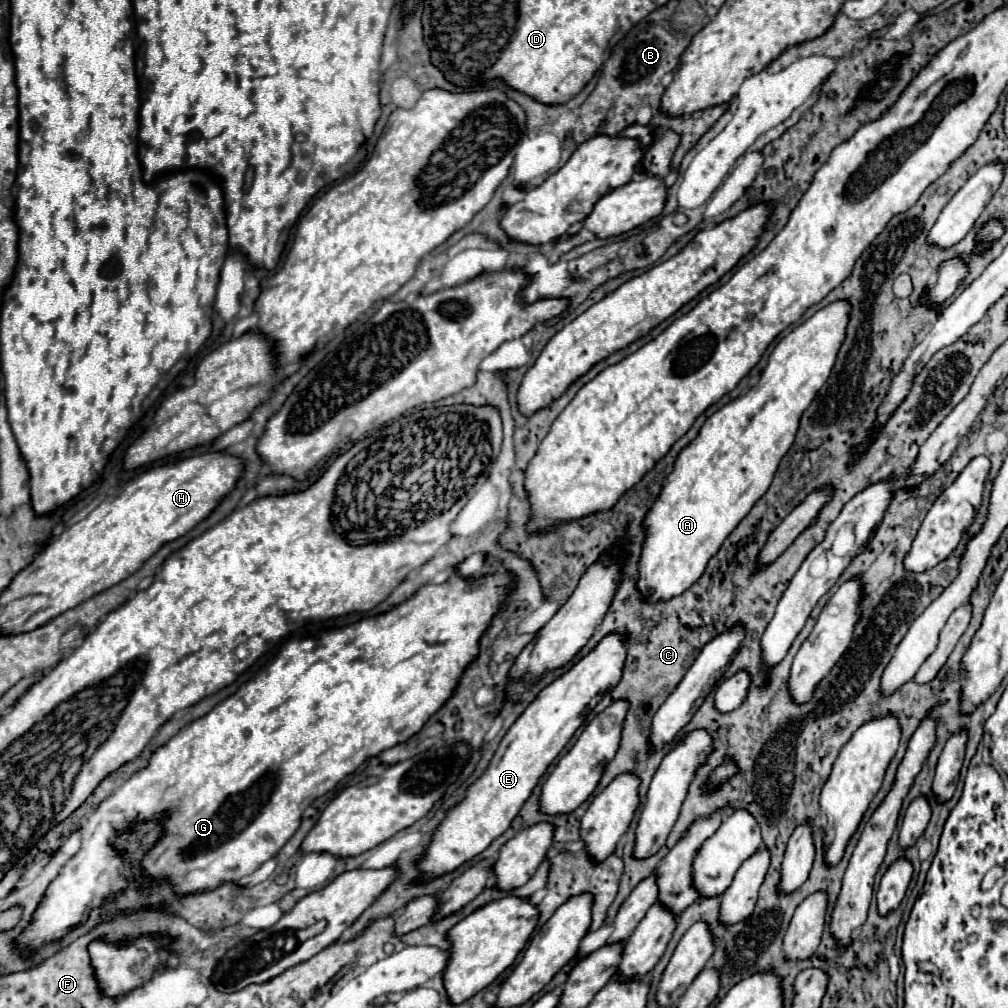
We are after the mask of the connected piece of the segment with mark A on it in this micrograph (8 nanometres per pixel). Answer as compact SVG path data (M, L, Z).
M835 301L817 311L803 325L795 327L773 349L759 383L751 387L743 397L737 397L715 411L703 423L697 437L685 449L681 449L675 459L673 471L667 475L659 497L653 501L643 521L645 543L639 559L637 591L645 597L645 601L667 601L689 589L689 585L693 585L701 577L705 565L719 551L729 533L749 513L749 507L769 489L779 461L789 451L795 439L801 413L811 405L833 369L837 351L845 341L849 309L851 307L847 301Z

